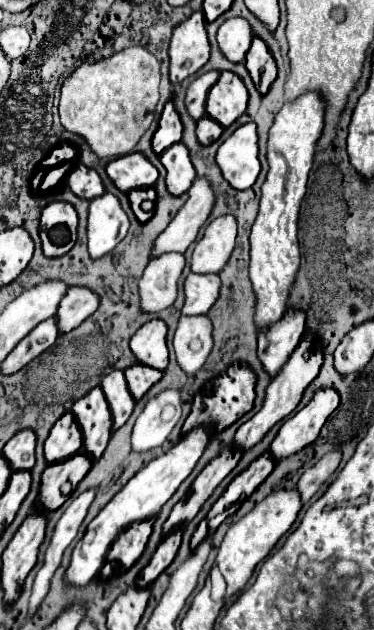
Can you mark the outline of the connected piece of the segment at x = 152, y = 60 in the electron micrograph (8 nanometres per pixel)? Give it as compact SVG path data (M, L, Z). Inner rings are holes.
M142 46L126 48L94 64L82 64L62 84L60 122L68 132L84 136L100 158L130 154L152 124L158 84L160 62Z

